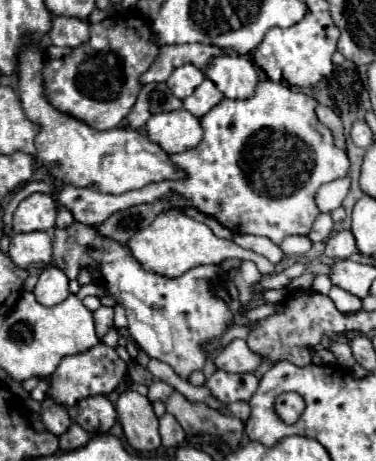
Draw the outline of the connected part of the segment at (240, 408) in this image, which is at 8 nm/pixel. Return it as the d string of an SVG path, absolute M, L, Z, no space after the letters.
M238 401L238 403L232 403L232 405L226 405L226 409L228 409L234 417L238 417L240 421L244 421L244 423L246 423L246 419L250 417L250 405L248 405L248 403Z

